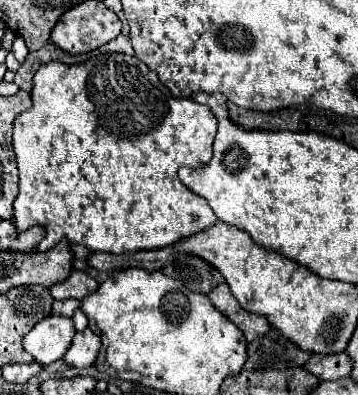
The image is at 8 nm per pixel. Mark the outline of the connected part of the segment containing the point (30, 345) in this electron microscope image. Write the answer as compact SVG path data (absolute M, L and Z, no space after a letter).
M48 315L44 321L40 321L24 335L22 345L34 357L34 361L38 361L40 365L48 365L64 357L74 333L76 331L72 319Z

